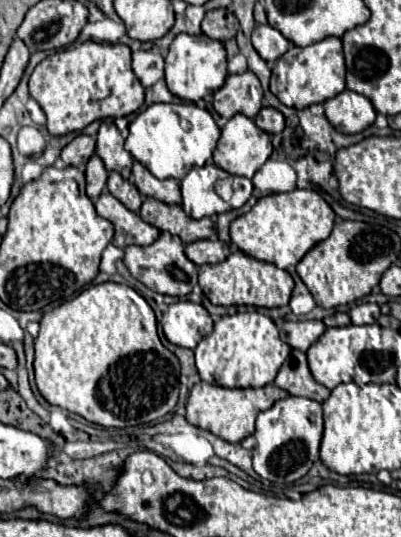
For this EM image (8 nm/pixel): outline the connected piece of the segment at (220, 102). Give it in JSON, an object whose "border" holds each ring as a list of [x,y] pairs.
{"border":[[[254,72],[232,74],[226,84],[214,94],[214,110],[222,118],[232,118],[234,114],[244,114],[254,118],[262,106],[262,86]]]}

